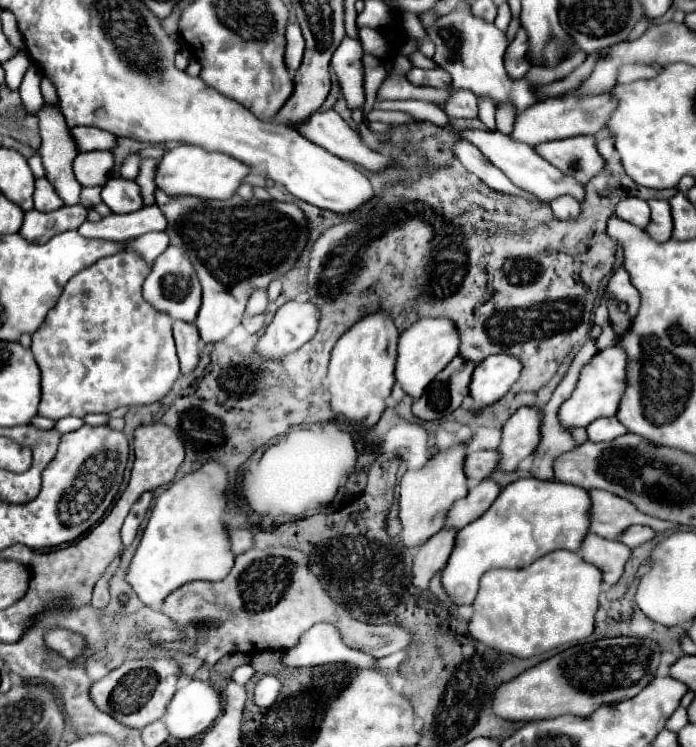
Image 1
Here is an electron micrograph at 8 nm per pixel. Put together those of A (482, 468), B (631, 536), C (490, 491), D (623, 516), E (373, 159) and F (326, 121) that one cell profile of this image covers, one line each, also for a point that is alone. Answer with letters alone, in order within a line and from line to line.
A
B
C
D
E F

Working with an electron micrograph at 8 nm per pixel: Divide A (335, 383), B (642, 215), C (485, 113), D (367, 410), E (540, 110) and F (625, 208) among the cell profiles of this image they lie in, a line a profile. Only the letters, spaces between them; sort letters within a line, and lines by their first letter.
A D
B F
C
E

